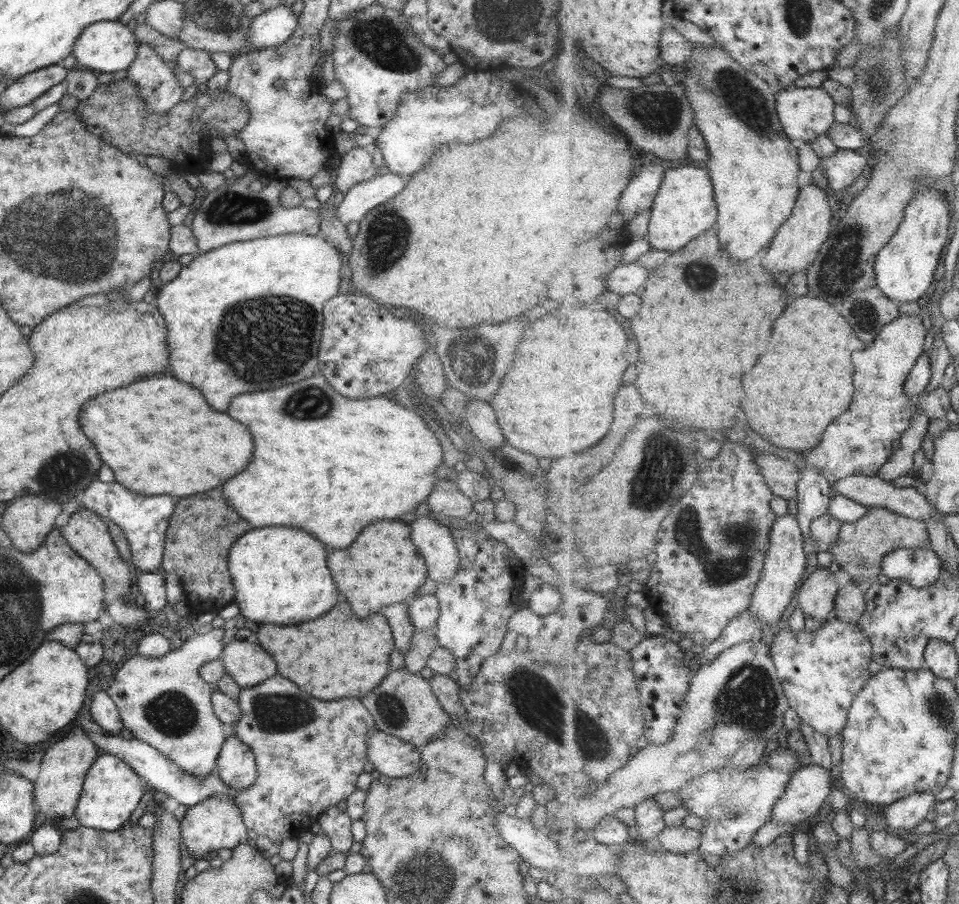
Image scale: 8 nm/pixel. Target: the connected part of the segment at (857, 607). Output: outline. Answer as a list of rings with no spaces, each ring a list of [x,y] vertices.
[[[855,580],[840,588],[835,602],[833,615],[843,622],[857,623],[866,612],[866,593],[863,592],[863,586]]]

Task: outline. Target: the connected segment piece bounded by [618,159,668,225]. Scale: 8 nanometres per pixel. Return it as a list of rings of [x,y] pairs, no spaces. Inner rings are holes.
[[[658,159],[641,166],[619,201],[618,211],[625,225],[652,208],[667,170],[666,164]]]

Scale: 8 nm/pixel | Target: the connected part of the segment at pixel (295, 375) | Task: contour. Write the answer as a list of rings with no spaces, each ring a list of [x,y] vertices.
[[[301,232],[232,242],[199,253],[182,266],[174,280],[159,285],[153,300],[166,326],[169,370],[179,382],[201,388],[201,396],[215,412],[225,412],[231,400],[231,360],[233,394],[273,390],[313,376],[322,335],[321,306],[339,294],[339,268],[343,263],[344,255],[321,236]]]

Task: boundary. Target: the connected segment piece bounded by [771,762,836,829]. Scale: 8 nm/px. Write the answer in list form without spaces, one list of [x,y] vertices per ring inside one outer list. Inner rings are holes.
[[[811,762],[791,775],[786,792],[775,804],[773,824],[791,824],[793,829],[818,815],[823,803],[828,803],[836,781],[821,766]]]

